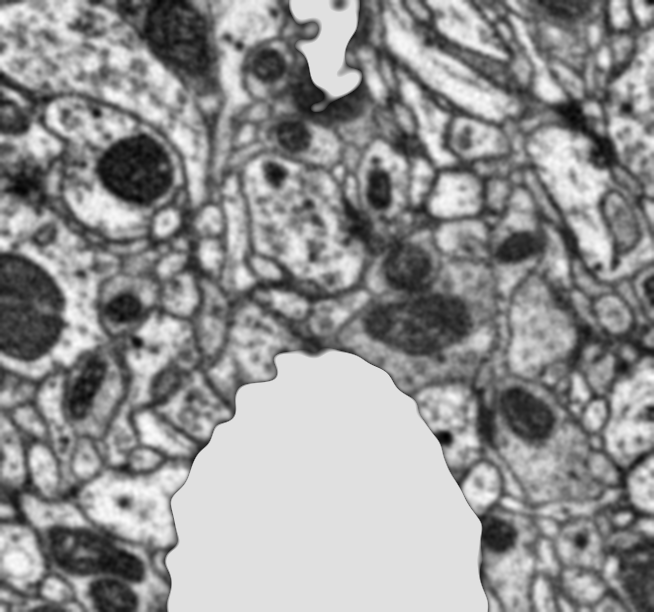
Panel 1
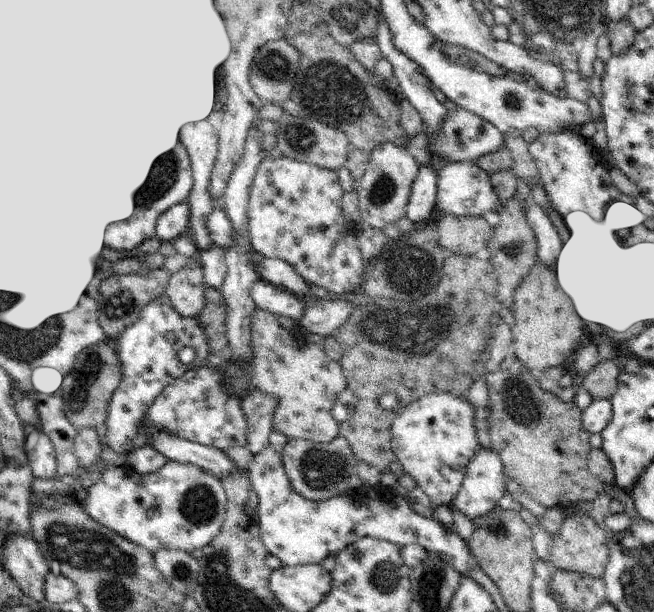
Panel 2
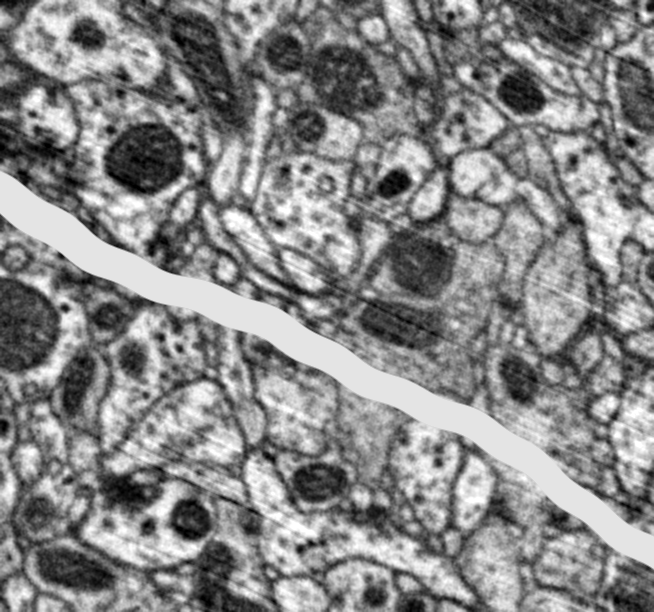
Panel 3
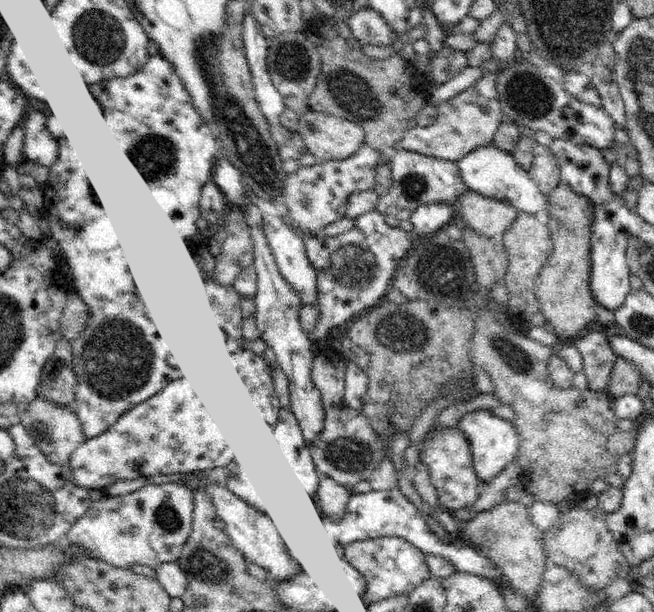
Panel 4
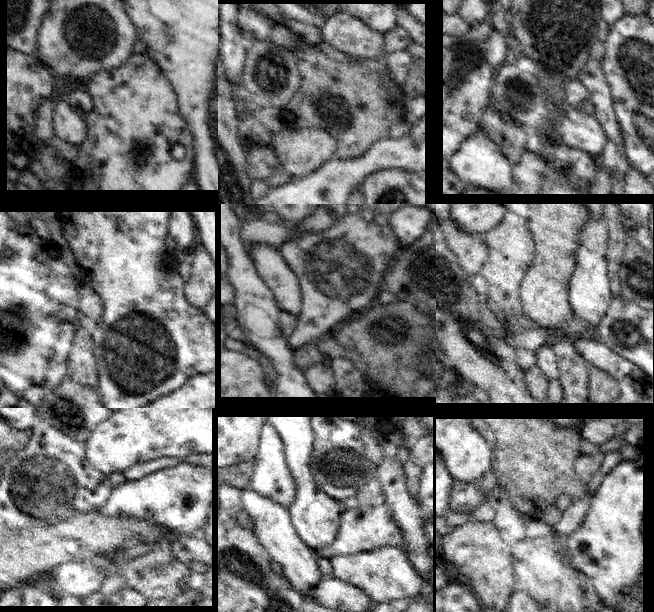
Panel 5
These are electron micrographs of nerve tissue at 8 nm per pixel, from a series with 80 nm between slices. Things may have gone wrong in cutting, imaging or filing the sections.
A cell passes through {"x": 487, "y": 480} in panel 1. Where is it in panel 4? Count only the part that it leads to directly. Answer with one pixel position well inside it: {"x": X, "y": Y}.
{"x": 495, "y": 443}

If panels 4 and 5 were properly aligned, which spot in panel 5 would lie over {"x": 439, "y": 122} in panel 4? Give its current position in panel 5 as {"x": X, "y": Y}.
{"x": 414, "y": 132}

